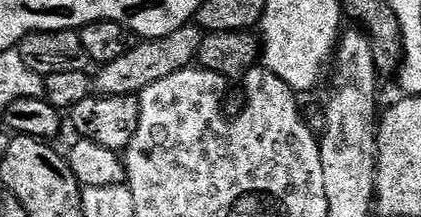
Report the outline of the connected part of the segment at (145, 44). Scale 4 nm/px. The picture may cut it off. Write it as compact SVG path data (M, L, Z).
M189 23L178 31L170 31L170 35L165 37L137 40L132 48L126 51L126 55L122 55L122 59L114 59L114 63L106 63L95 70L95 92L101 97L138 95L143 89L150 87L150 83L158 83L158 79L166 79L189 68L196 61L203 38L204 33L195 24Z

